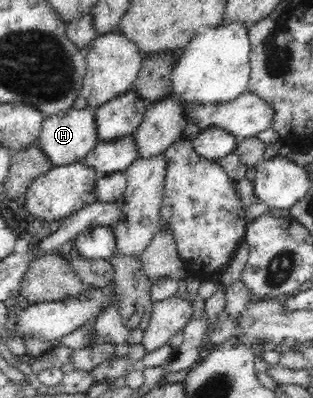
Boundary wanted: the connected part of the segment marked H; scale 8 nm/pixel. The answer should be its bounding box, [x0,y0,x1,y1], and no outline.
[38,107,99,166]

